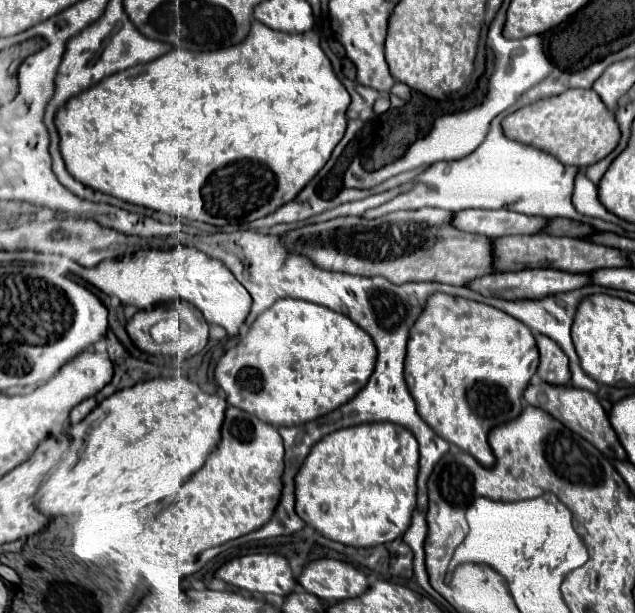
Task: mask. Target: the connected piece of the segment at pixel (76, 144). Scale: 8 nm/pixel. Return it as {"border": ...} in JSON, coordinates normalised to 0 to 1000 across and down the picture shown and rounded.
{"border":[[[397,36],[397,46],[394,46],[394,55],[384,62],[384,69],[372,72],[372,75],[362,75],[362,78],[353,78],[353,82],[337,82],[337,85],[299,85],[299,82],[280,82],[274,78],[271,85],[252,91],[249,98],[239,98],[233,104],[220,104],[220,108],[211,108],[211,111],[198,111],[180,124],[170,124],[167,131],[154,134],[151,140],[139,144],[135,150],[129,150],[123,160],[117,163],[107,163],[104,173],[98,173],[88,186],[88,202],[91,202],[91,219],[94,219],[94,248],[98,248],[98,258],[104,264],[104,274],[107,281],[129,300],[148,307],[148,310],[157,310],[157,313],[167,313],[173,320],[183,320],[195,330],[205,330],[205,333],[214,333],[214,336],[227,336],[227,339],[239,339],[239,343],[249,343],[249,346],[261,346],[261,349],[271,349],[271,352],[290,352],[296,359],[312,359],[312,362],[324,362],[324,365],[337,365],[337,369],[359,369],[359,365],[391,365],[397,359],[406,359],[406,356],[416,356],[422,349],[428,349],[438,336],[463,326],[469,320],[469,313],[507,277],[507,271],[517,264],[523,245],[529,241],[529,235],[539,228],[542,215],[545,215],[545,179],[551,173],[551,153],[545,150],[545,144],[539,140],[539,134],[529,127],[526,114],[523,114],[523,104],[520,98],[513,95],[513,88],[507,85],[504,78],[504,59],[513,49],[506,52],[496,51],[496,47],[482,52],[482,55],[444,55],[438,49],[428,49],[409,36]]]}

